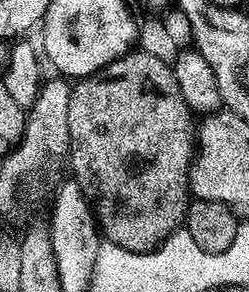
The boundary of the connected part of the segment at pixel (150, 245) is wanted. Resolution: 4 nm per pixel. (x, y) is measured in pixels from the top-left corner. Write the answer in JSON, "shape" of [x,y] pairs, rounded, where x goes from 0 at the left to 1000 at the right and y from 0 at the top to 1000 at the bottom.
{"shape":[[[534,164],[474,205],[426,219],[386,253],[317,271],[281,315],[281,479],[269,497],[289,510],[285,606],[325,634],[329,658],[378,695],[386,764],[406,805],[446,839],[486,842],[522,863],[582,870],[590,856],[622,856],[707,788],[727,784],[755,726],[763,654],[755,647],[755,572],[771,558],[779,524],[779,394],[759,377],[747,342],[731,342],[731,312],[715,305],[715,274],[699,260],[687,223],[655,212],[627,185],[594,171]]]}

